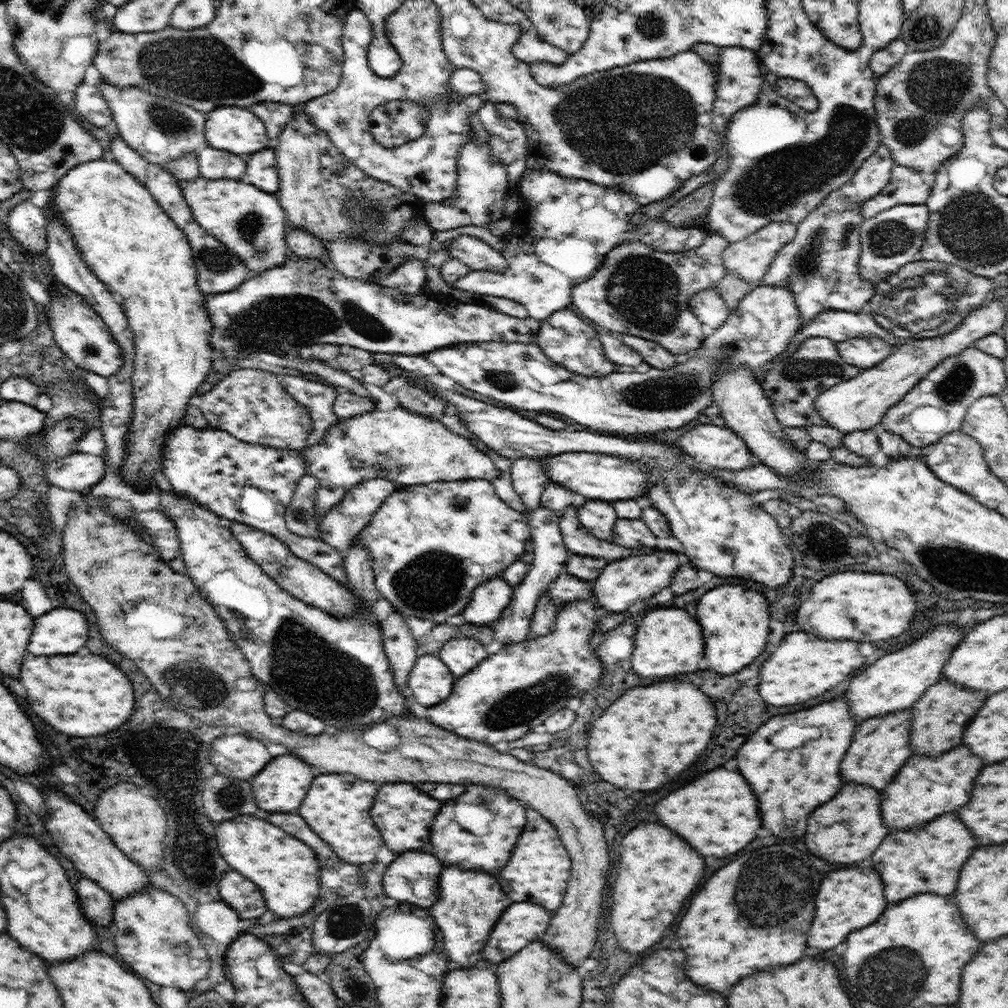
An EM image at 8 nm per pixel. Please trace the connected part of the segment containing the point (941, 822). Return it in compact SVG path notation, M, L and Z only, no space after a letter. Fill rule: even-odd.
M958 812L942 814L934 822L919 826L916 836L912 836L912 832L906 832L904 836L908 840L902 842L902 830L900 830L898 832L900 842L884 840L882 846L870 857L872 860L868 860L872 862L872 868L880 872L887 904L888 902L894 904L924 892L936 892L942 896L952 894L958 886L958 876L964 862L976 848L976 838L962 824Z

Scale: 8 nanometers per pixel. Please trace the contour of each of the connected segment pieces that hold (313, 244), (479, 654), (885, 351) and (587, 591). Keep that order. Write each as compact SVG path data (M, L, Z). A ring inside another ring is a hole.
M290 224L287 229L286 246L289 256L299 258L319 258L329 262L328 251L323 241L311 232L306 232Z
M469 637L450 639L438 653L438 656L444 661L444 664L456 679L469 673L488 655L484 645Z
M864 336L836 342L844 362L862 369L869 369L890 356L893 347L877 336Z
M562 567L558 578L550 583L549 597L555 607L565 605L574 599L589 599L594 597L593 582L580 580L572 576L566 567Z

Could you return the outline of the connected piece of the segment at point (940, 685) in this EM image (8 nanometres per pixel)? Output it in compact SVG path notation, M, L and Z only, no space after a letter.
M941 678L930 686L911 708L913 719L910 742L914 746L914 754L942 754L962 744L962 734L968 722L976 716L978 708L982 708L984 702L986 702L986 692L970 690L962 685L956 686L948 679Z

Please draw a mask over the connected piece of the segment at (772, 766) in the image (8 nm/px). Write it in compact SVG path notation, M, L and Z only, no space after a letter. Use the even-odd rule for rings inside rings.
M834 698L782 718L772 716L744 742L736 754L738 770L758 796L764 828L778 838L794 838L806 832L806 822L812 814L810 810L832 800L842 788L838 762L842 762L852 742L854 728L859 723L850 714L846 698ZM802 726L816 726L820 730L820 738L814 740L810 730L802 732ZM780 748L792 752L782 752L780 760Z

